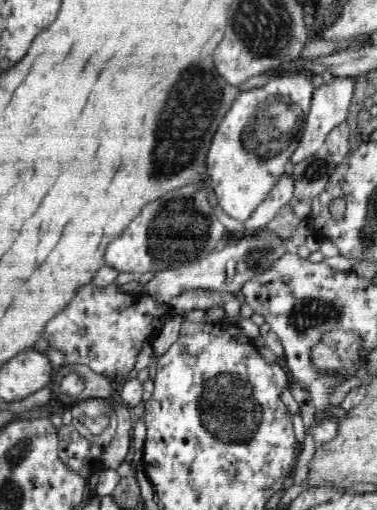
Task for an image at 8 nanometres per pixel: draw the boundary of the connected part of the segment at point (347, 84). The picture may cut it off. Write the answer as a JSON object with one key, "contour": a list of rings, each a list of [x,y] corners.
{"contour":[[[337,76],[333,82],[322,84],[313,90],[312,102],[310,103],[308,116],[304,121],[301,140],[299,141],[296,153],[293,153],[291,157],[290,168],[318,151],[325,149],[328,134],[337,125],[346,121],[347,111],[349,111],[349,104],[351,103],[351,97],[353,97],[353,90],[355,89],[354,80],[353,78]]]}

